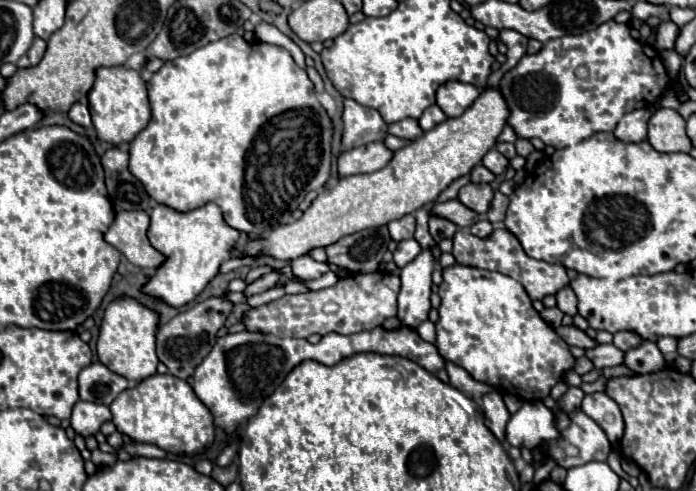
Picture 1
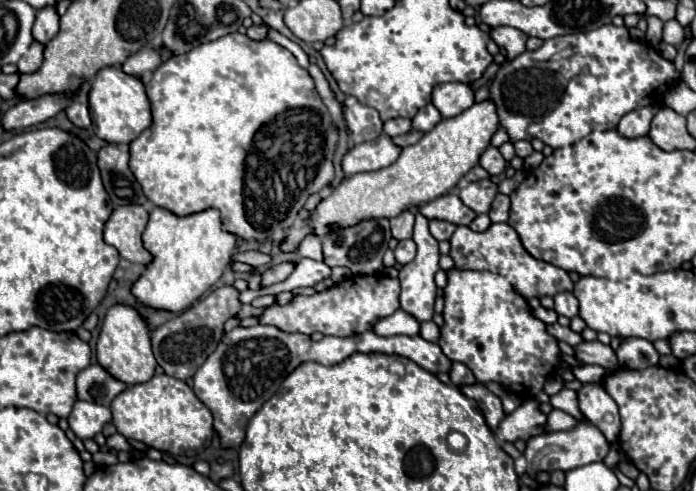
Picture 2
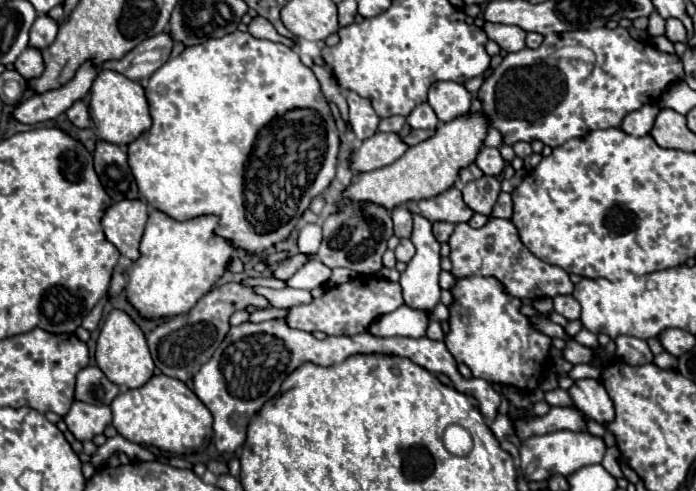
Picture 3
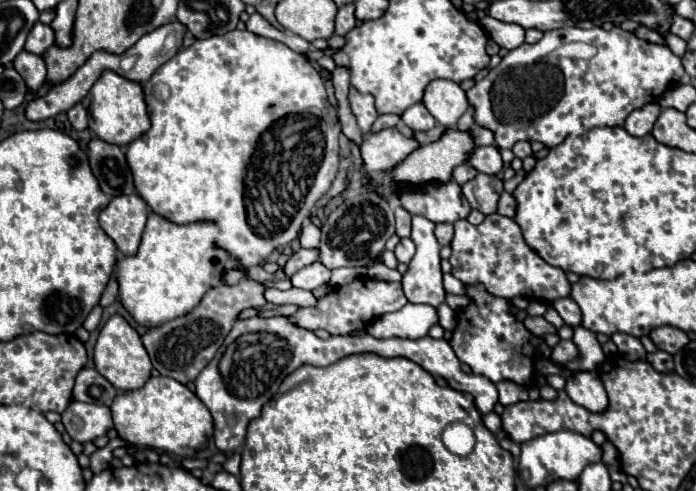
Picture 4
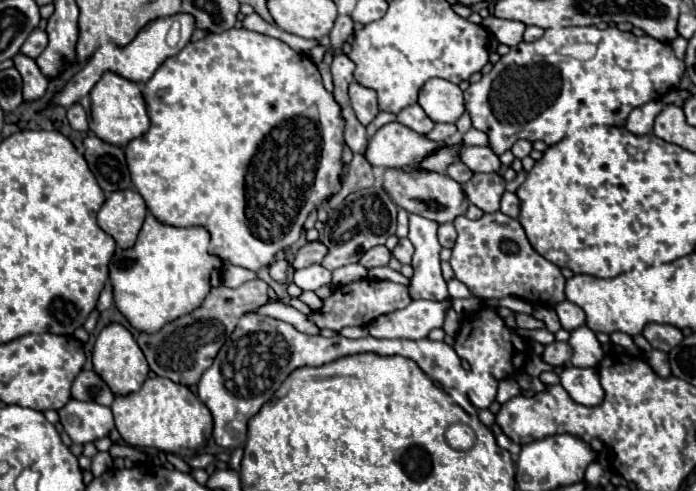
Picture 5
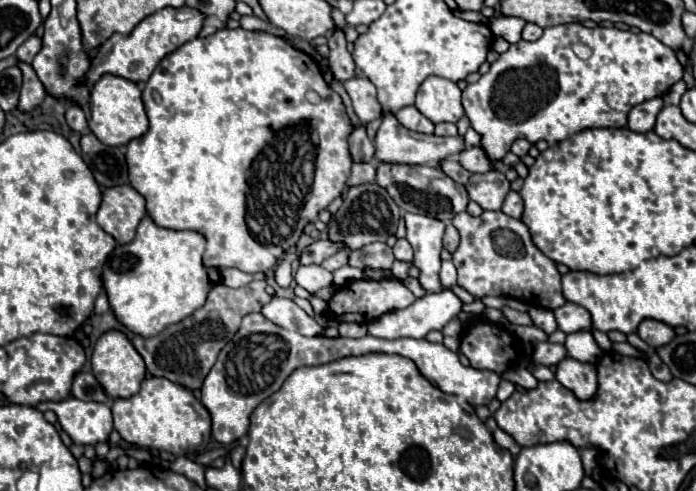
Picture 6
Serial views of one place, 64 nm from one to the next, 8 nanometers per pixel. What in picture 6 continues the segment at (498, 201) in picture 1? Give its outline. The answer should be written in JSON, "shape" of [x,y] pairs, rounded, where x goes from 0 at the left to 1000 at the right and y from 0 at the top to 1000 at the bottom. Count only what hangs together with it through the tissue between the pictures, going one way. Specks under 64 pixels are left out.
{"shape":[[[733,391],[724,407],[724,420],[721,420],[721,432],[736,440],[736,444],[747,444],[750,440],[750,428],[753,428],[753,411],[747,403],[744,391]]]}

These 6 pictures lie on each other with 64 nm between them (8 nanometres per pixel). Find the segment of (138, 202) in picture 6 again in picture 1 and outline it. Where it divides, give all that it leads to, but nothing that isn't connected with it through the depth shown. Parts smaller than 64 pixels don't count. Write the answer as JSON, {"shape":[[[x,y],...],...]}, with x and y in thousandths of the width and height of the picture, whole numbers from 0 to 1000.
{"shape":[[[170,432],[149,481],[152,493],[170,505],[190,538],[224,550],[236,538],[236,517],[224,513],[224,505],[213,497],[213,460],[216,444],[210,432]]]}

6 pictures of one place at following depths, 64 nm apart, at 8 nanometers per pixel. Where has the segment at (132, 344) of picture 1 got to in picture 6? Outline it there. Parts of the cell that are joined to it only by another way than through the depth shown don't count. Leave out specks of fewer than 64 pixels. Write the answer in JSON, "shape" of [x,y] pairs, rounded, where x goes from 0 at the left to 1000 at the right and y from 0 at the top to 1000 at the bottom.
{"shape":[[[155,672],[141,688],[135,705],[132,758],[158,811],[187,811],[201,794],[201,782],[210,770],[210,741],[178,676]]]}

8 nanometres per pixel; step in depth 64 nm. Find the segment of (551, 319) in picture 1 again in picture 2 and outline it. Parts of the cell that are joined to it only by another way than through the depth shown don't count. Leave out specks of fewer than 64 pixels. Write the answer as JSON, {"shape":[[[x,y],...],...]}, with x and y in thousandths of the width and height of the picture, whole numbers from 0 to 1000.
{"shape":[[[782,625],[764,629],[764,642],[779,652],[783,660],[796,660],[802,650],[802,640],[796,629],[784,629]]]}

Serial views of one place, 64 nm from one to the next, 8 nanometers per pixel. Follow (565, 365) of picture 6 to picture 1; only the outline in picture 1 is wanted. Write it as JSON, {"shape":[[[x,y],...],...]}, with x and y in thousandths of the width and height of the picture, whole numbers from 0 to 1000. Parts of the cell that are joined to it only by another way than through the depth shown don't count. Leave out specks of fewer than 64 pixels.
{"shape":[[[853,798],[836,815],[836,835],[871,880],[874,896],[885,912],[897,888],[897,855],[888,823],[868,798]]]}

